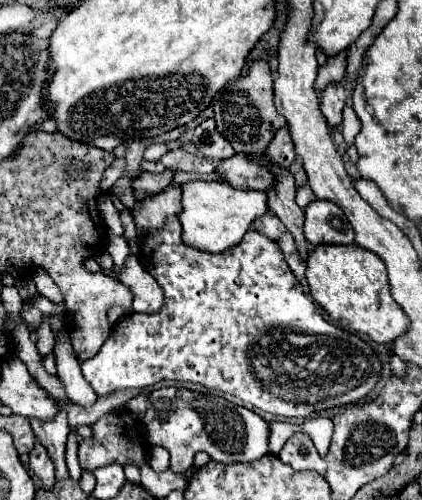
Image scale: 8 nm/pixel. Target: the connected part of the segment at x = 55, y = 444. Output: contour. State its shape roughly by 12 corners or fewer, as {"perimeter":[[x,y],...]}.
{"perimeter":[[67,412],[53,420],[29,418],[37,440],[55,460],[55,476],[67,476]]}

